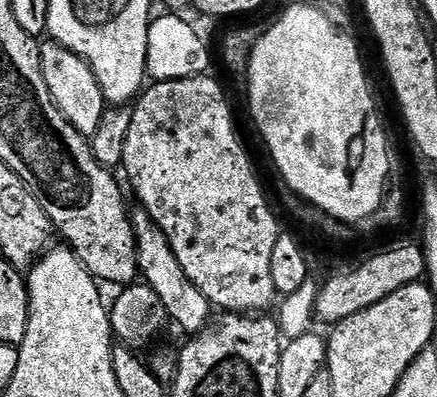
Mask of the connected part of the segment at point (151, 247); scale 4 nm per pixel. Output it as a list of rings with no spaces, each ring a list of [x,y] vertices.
[[[136,209],[130,215],[134,237],[136,238],[136,256],[138,265],[142,272],[143,282],[158,293],[158,298],[162,305],[166,305],[168,318],[173,324],[176,323],[184,331],[199,333],[209,326],[214,308],[208,302],[208,298],[202,294],[186,277],[186,272],[182,270],[182,265],[178,265],[178,257],[174,257],[174,249],[170,249],[170,241],[166,241],[166,233],[154,222],[142,209]]]

